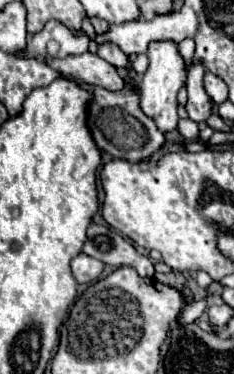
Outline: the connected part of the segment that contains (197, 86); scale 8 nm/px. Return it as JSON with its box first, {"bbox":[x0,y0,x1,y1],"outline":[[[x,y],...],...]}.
{"bbox":[185,64,213,123],"outline":[[[201,64],[191,66],[191,70],[187,74],[187,104],[185,104],[185,110],[187,110],[187,116],[197,123],[207,120],[209,114],[211,114],[211,108],[213,108],[209,96],[203,90],[203,74],[205,74],[205,68]]]}

